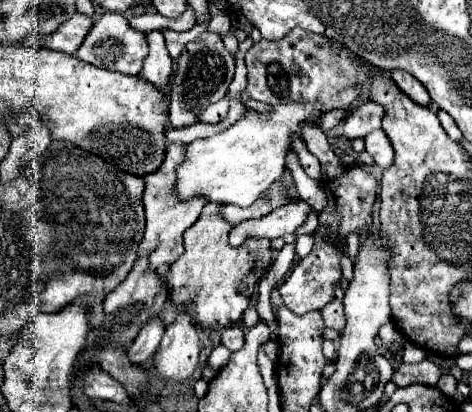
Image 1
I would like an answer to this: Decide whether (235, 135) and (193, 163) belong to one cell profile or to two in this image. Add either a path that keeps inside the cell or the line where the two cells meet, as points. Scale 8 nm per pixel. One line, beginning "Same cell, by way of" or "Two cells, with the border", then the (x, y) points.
Same cell, by way of (214, 156)

